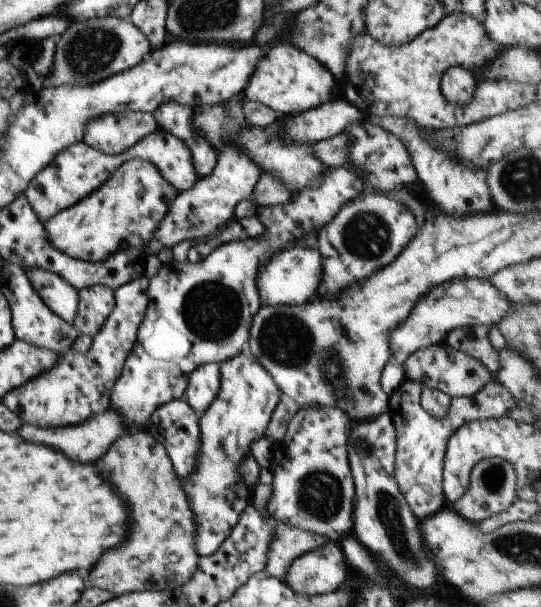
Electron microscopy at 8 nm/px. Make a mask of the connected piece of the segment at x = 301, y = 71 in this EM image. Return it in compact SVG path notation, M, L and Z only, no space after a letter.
M274 44L272 48L266 48L264 54L266 56L258 60L258 68L254 70L254 76L250 76L241 97L268 106L280 117L309 111L335 99L334 88L341 84L336 84L337 78L316 58L292 44Z

